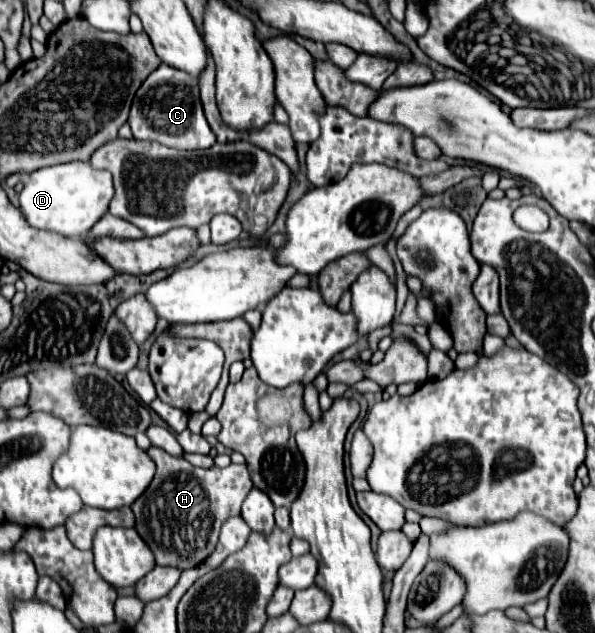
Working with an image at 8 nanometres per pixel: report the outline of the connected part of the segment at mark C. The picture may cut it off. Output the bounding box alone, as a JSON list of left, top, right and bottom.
[128,65,216,149]

